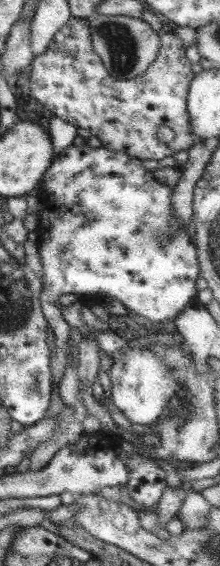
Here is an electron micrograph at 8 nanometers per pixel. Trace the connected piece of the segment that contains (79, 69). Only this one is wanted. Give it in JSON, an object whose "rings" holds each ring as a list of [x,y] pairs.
{"rings":[[[70,16],[53,34],[45,52],[32,58],[31,73],[26,80],[29,94],[57,118],[76,128],[88,130],[91,136],[99,139],[103,148],[123,152],[139,160],[158,161],[165,156],[173,156],[175,152],[187,150],[194,144],[186,106],[187,88],[194,74],[190,70],[191,62],[185,57],[188,45],[174,33],[161,32],[159,39],[162,40],[159,52],[141,75],[131,80],[115,80],[106,72],[100,58],[91,48],[88,19]]]}

